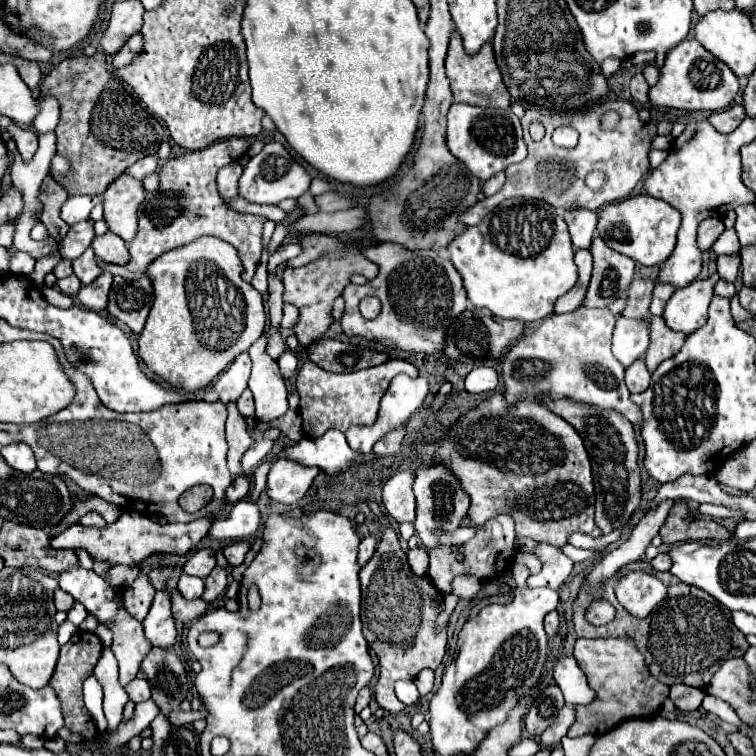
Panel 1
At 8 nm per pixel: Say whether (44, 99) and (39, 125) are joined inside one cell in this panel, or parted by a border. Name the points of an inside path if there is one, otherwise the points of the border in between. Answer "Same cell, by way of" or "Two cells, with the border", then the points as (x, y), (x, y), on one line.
Same cell, by way of (40, 124)

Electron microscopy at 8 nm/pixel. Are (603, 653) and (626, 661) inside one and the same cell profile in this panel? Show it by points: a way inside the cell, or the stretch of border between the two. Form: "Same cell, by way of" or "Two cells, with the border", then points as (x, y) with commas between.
Same cell, by way of (624, 663)

